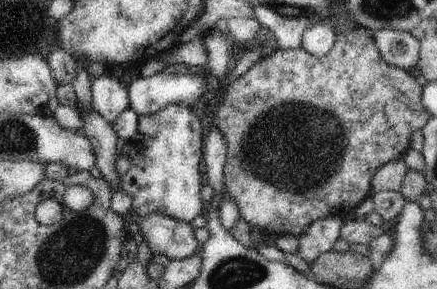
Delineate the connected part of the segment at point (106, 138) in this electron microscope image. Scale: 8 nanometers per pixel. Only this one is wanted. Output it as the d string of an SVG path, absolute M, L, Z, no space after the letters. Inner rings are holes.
M95 108L80 113L81 132L91 142L96 157L95 165L100 169L113 189L119 189L121 176L116 170L116 161L121 154L116 153L118 133Z

